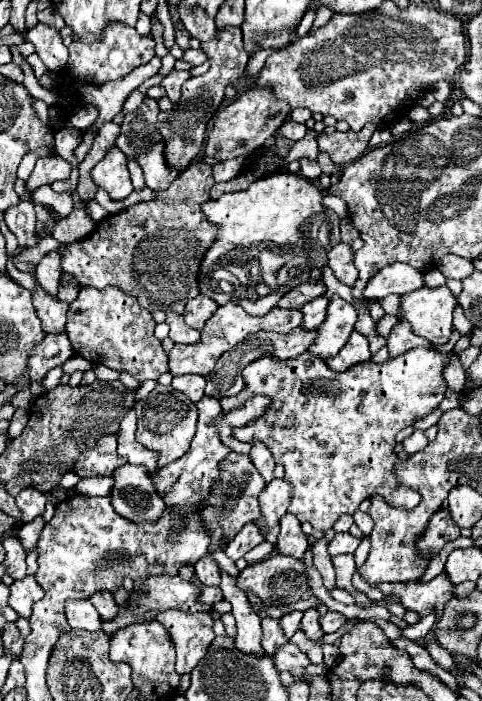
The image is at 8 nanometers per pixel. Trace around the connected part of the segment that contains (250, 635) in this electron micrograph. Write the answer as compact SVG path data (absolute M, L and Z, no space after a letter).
M220 572L222 576L222 596L232 604L232 614L238 624L238 634L234 638L236 648L244 654L254 654L254 656L264 656L264 648L260 644L262 638L262 628L260 628L260 618L254 614L248 598L240 588L236 588L236 580L228 572Z

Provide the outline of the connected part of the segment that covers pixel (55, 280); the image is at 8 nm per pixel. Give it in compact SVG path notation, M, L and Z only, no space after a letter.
M58 250L47 254L36 266L36 277L40 285L52 296L57 297L61 277L61 255Z

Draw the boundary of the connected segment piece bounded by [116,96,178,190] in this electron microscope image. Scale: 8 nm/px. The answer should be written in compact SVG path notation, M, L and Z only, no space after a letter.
M144 98L144 102L130 114L124 116L124 122L122 122L122 132L116 140L116 146L128 156L128 158L134 158L140 168L144 170L144 180L146 180L146 186L152 188L152 190L162 190L162 188L168 188L168 184L172 184L172 180L176 178L176 170L170 170L168 164L164 164L164 156L162 156L162 150L164 150L164 144L160 140L160 136L156 136L156 116L158 116L160 108L158 108L158 102L152 100L152 98Z

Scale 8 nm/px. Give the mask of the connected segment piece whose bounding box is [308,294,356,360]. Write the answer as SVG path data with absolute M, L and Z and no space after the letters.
M334 294L328 302L328 312L324 322L318 326L316 340L308 346L308 352L320 360L328 360L340 352L348 342L350 332L356 324L356 310L350 302Z

